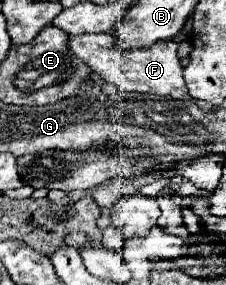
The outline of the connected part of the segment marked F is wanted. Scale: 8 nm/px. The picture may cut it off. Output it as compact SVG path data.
M80 34L80 36L70 36L68 46L80 60L84 60L96 74L100 74L106 82L114 84L118 90L140 92L140 94L156 92L168 98L188 98L186 82L182 78L182 64L178 62L174 40L156 42L148 50L124 52L116 48L116 38L110 34Z

